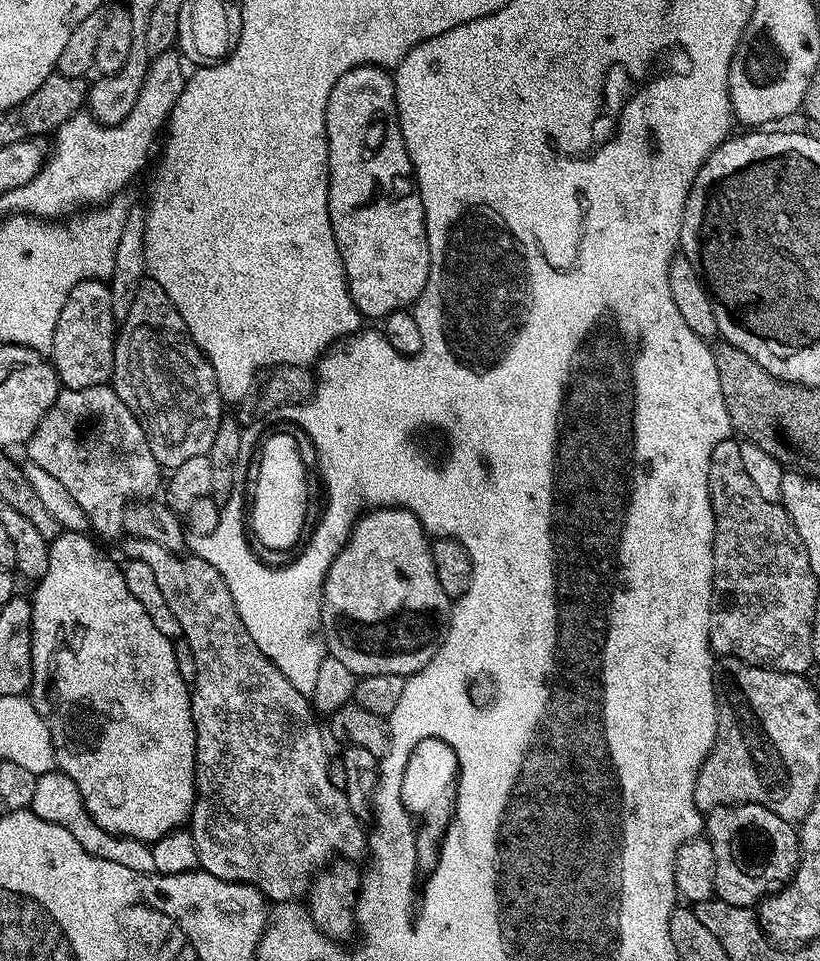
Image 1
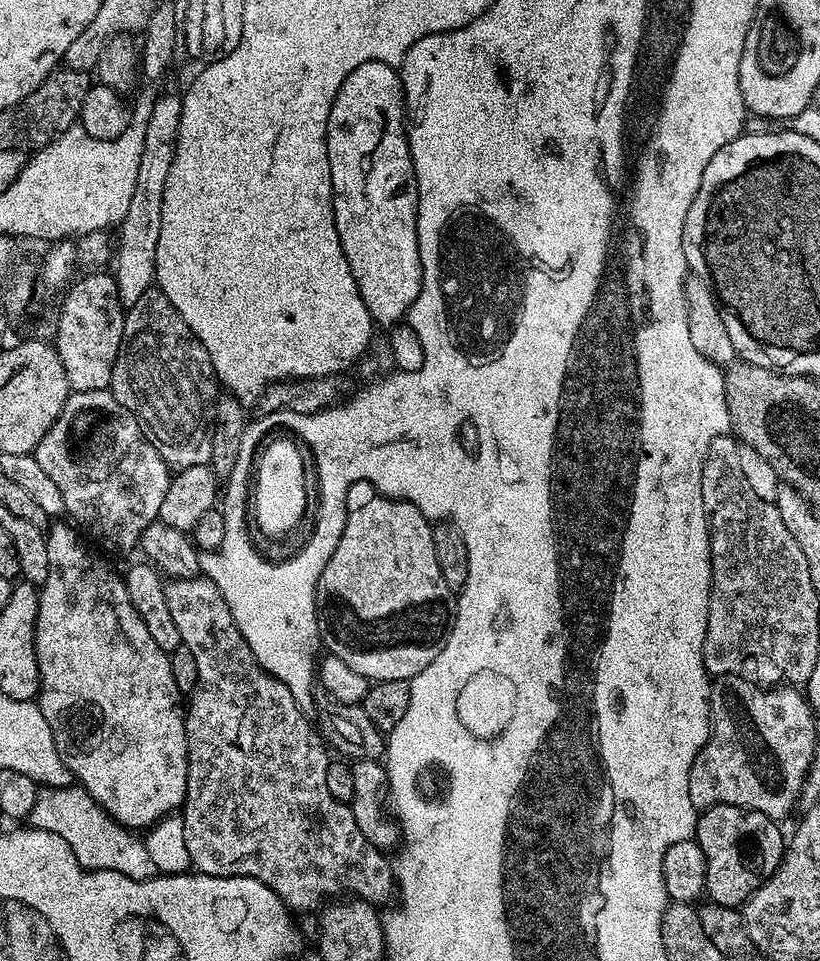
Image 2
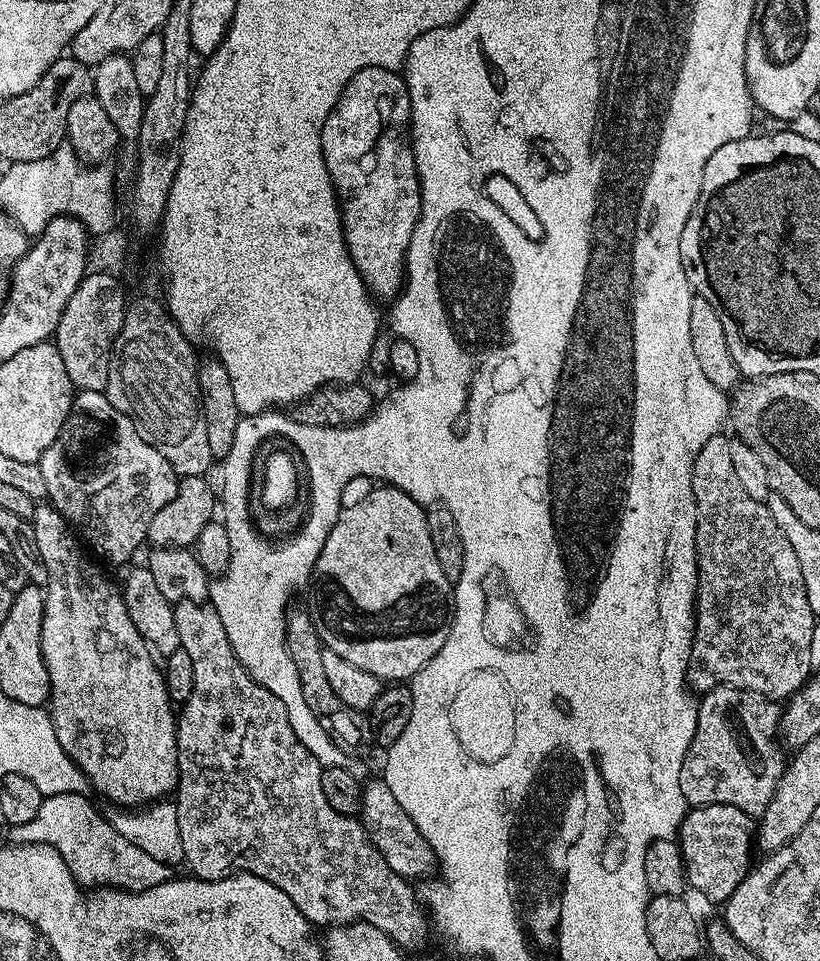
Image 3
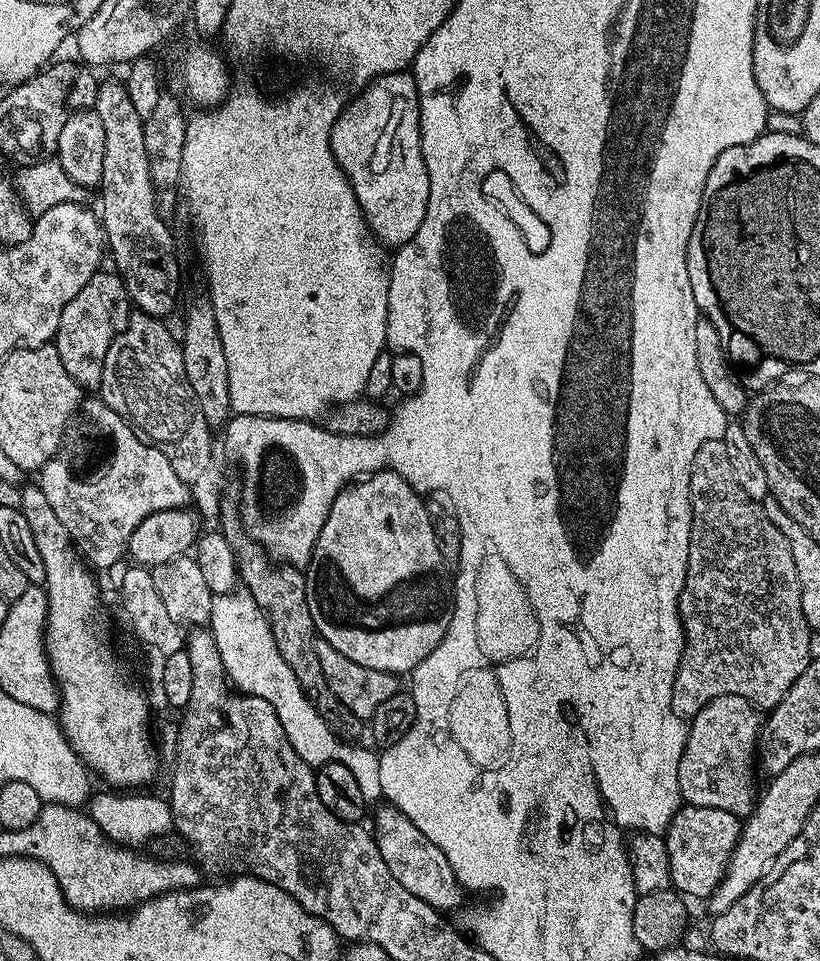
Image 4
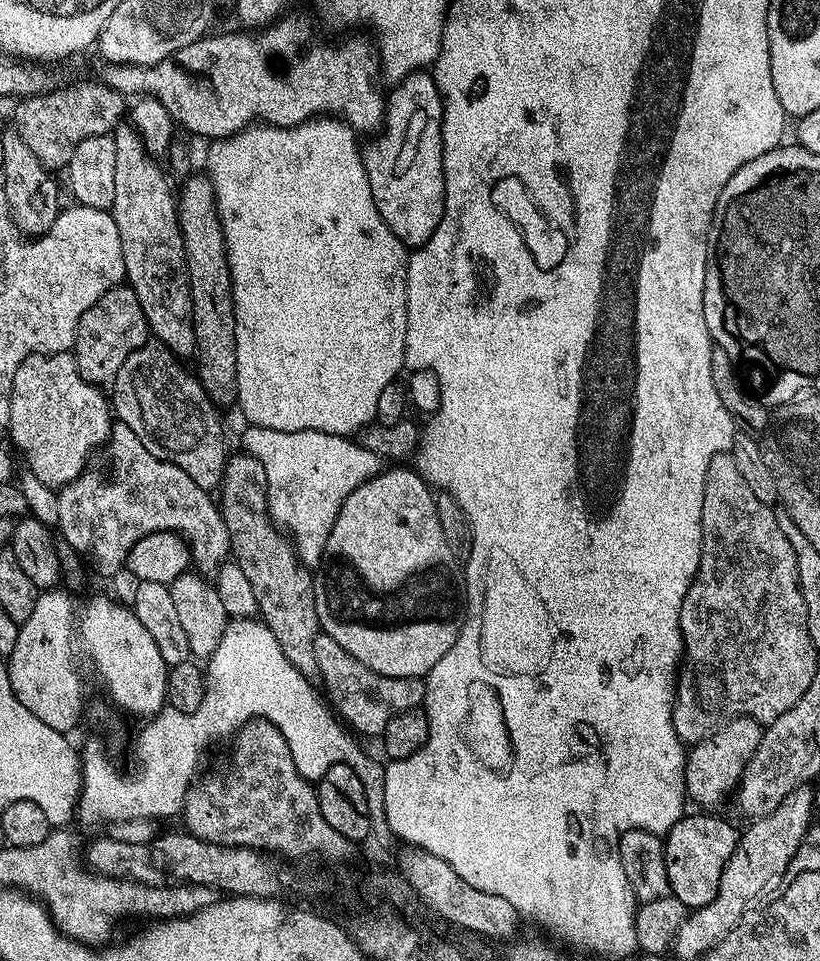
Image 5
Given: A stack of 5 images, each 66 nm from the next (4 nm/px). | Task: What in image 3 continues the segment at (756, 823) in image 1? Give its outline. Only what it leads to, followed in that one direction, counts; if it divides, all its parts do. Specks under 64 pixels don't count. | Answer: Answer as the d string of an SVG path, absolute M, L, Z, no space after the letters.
M701 804L689 807L678 833L687 887L701 892L706 899L713 900L716 906L723 905L748 877L754 864L752 843L755 845L757 840L758 828L753 817L738 810L738 806Z

